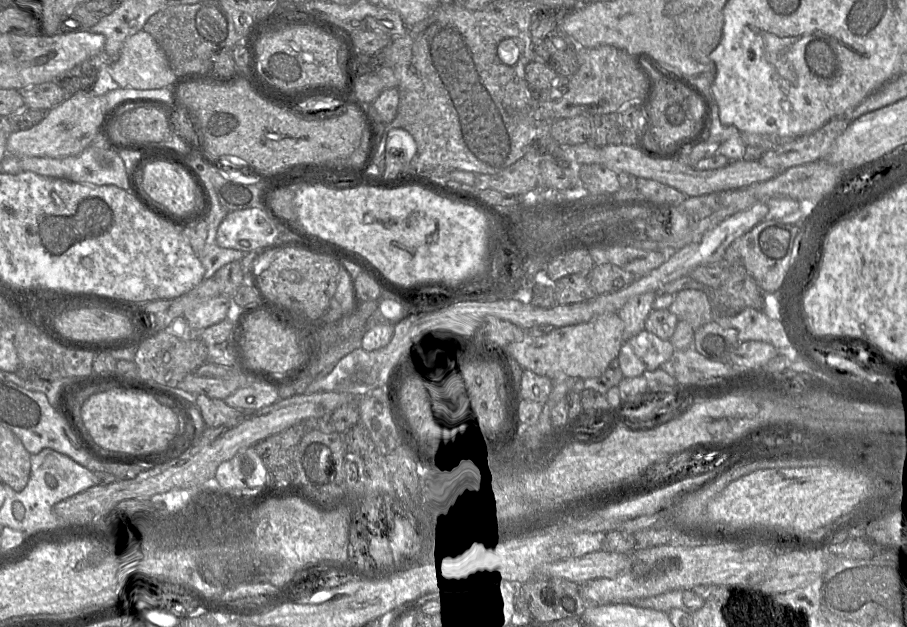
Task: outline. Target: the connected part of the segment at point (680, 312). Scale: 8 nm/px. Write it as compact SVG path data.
M679 291L668 309L677 316L678 321L688 322L694 331L714 320L714 310L706 291Z

